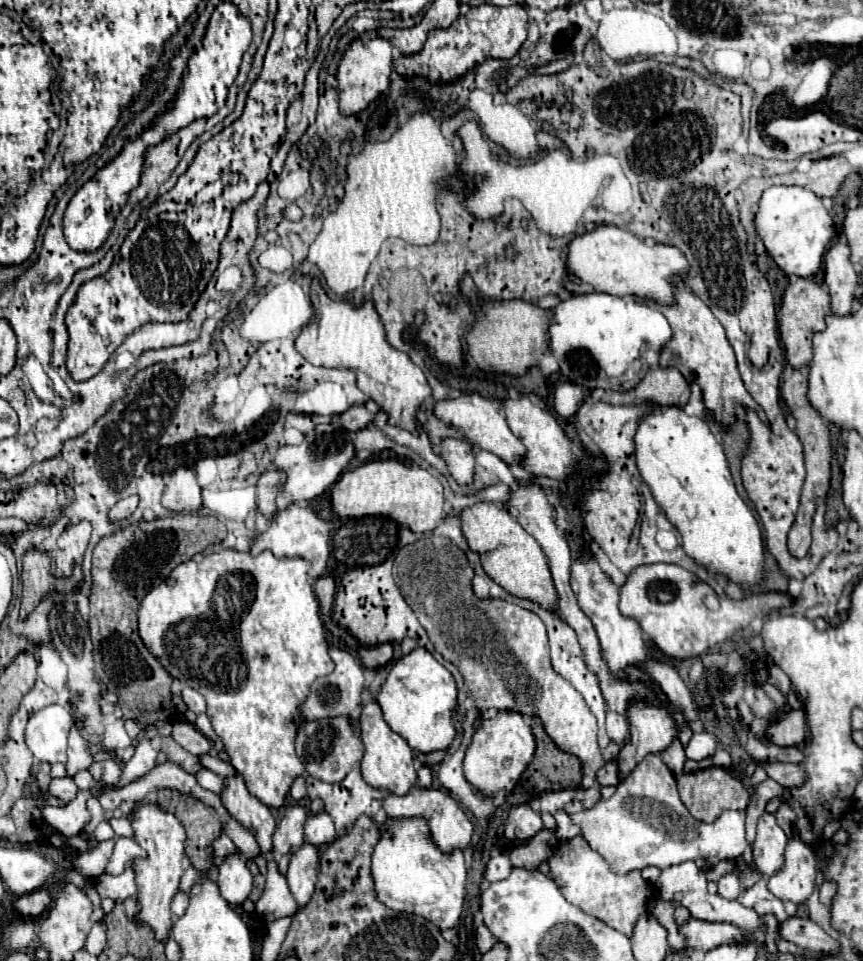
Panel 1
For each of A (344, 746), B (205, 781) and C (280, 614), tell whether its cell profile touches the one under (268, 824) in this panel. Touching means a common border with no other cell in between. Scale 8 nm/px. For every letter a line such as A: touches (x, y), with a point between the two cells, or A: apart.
A: apart
B: touches (224, 787)
C: touches (253, 794)

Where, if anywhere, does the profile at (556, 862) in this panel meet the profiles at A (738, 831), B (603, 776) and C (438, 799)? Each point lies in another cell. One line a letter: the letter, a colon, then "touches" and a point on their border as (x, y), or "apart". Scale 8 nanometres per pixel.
A: touches (605, 858)
B: apart
C: apart

